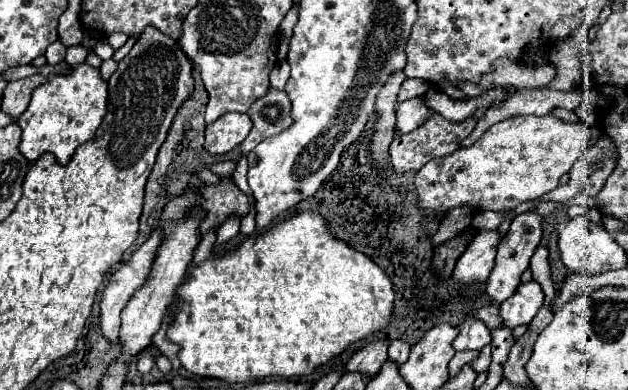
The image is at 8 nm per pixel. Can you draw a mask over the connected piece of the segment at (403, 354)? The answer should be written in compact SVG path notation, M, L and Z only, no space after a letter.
M395 339L395 341L391 341L391 345L389 345L389 359L393 359L395 363L405 363L405 359L407 359L407 355L409 355L409 343L407 341L403 341L403 339Z

